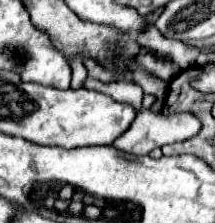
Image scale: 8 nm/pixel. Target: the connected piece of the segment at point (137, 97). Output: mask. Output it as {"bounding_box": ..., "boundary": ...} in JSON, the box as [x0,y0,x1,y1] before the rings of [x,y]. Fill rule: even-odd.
{"bounding_box":[84,76,144,112],"boundary":[[[88,76],[84,82],[84,87],[105,93],[118,102],[132,104],[132,108],[136,108],[138,112],[140,112],[140,108],[142,108],[144,92],[142,92],[140,86],[134,84],[134,82],[128,82],[128,80],[126,80],[126,82],[104,84],[104,82]]]}

